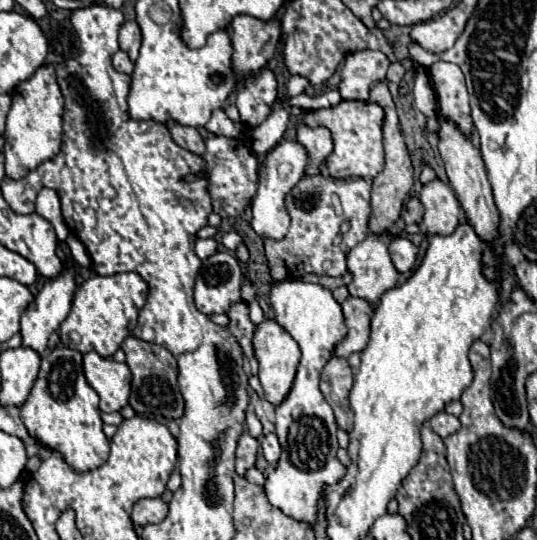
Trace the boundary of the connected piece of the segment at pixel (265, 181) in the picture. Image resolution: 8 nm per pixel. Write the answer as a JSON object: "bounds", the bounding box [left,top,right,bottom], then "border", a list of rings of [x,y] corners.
{"bounds":[251,141,307,241],"border":[[[283,141],[265,155],[259,169],[259,191],[251,203],[251,227],[261,239],[281,241],[287,235],[291,219],[285,209],[285,195],[301,181],[305,163],[307,153],[297,141]]]}

